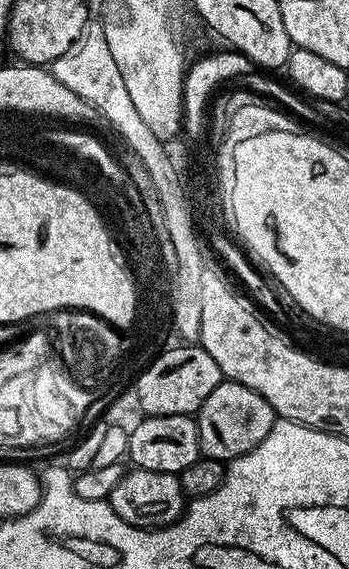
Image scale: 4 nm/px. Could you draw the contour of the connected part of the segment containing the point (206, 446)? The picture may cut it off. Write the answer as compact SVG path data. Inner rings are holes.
M223 381L208 393L204 405L196 413L202 454L208 459L229 461L256 449L268 437L276 416L272 405L252 389L239 383Z

